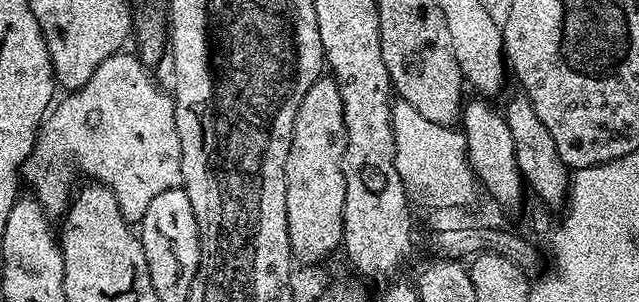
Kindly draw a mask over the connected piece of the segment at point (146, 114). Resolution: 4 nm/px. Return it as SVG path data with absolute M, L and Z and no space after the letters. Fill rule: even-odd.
M136 52L112 53L106 61L99 63L95 75L91 75L82 89L70 92L62 101L60 98L56 102L55 108L46 116L31 155L23 166L24 184L37 192L34 193L36 200L40 201L46 214L53 215L67 201L65 185L61 182L61 176L65 173L65 156L74 157L79 164L85 165L87 172L94 173L100 184L113 191L122 215L130 223L140 222L155 195L163 195L163 191L168 189L182 188L183 167L175 121L176 104L170 94L168 97L163 90L157 89L152 75L151 69L142 63Z

